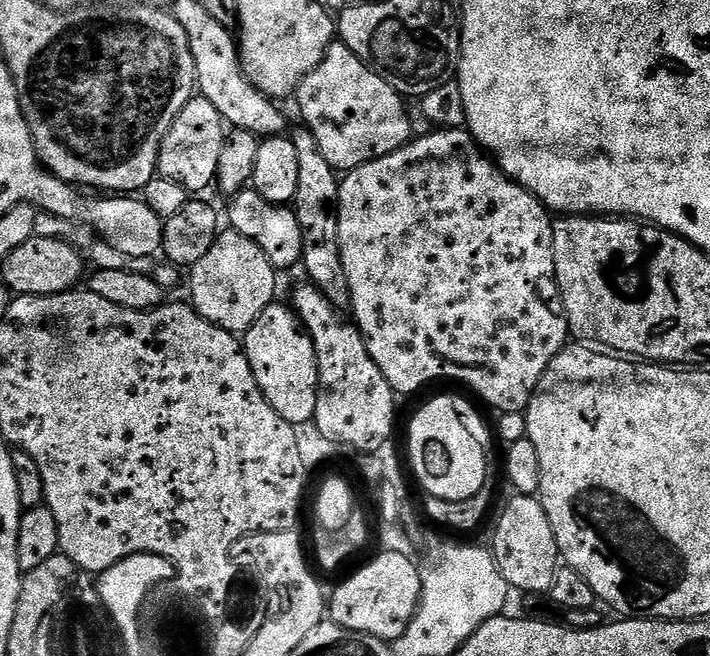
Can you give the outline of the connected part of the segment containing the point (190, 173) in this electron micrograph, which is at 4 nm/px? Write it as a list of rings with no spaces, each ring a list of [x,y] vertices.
[[[196,94],[186,106],[182,106],[182,114],[174,118],[174,126],[162,138],[162,150],[158,154],[157,173],[162,178],[170,178],[170,182],[178,182],[190,194],[204,194],[204,191],[215,185],[218,174],[218,161],[222,155],[222,146],[226,135],[226,125],[222,114],[218,114],[204,96]]]

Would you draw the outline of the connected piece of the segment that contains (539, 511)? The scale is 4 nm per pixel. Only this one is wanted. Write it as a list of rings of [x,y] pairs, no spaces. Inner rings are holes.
[[[516,494],[513,497],[496,520],[490,551],[509,589],[516,591],[517,588],[520,592],[533,592],[543,597],[550,586],[554,586],[556,572],[562,567],[558,542],[554,538],[554,526],[550,526],[550,518],[546,518],[546,510],[536,496]]]

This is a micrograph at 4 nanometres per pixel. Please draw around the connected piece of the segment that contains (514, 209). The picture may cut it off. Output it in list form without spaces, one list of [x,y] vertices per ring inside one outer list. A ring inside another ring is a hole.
[[[441,128],[424,137],[415,137],[394,150],[394,154],[386,154],[353,168],[341,179],[338,246],[342,254],[342,266],[346,270],[346,282],[350,282],[350,312],[356,327],[364,335],[370,358],[378,362],[378,370],[382,370],[393,392],[416,392],[431,380],[461,380],[469,384],[490,407],[496,408],[497,413],[524,412],[527,409],[542,374],[570,340],[564,299],[556,284],[552,221],[553,217],[540,199],[530,195],[522,185],[509,180],[496,161],[477,144],[471,132],[464,128]]]

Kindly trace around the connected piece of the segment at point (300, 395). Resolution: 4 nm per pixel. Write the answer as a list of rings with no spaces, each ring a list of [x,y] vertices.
[[[274,302],[243,333],[244,353],[254,370],[254,378],[270,406],[286,422],[310,423],[316,419],[318,406],[318,362],[314,342],[287,303]]]

